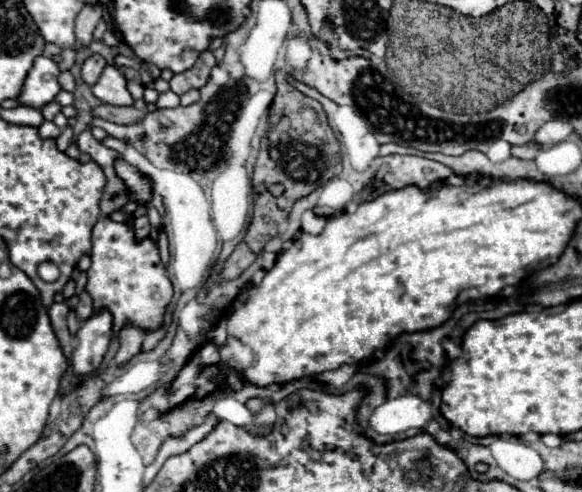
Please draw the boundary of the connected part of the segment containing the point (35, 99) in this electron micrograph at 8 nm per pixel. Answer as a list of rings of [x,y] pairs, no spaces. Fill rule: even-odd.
[[[39,55],[27,75],[27,81],[23,83],[17,101],[33,109],[41,109],[43,105],[51,103],[55,95],[61,91],[57,83],[57,73],[59,73],[57,63],[45,55]]]

